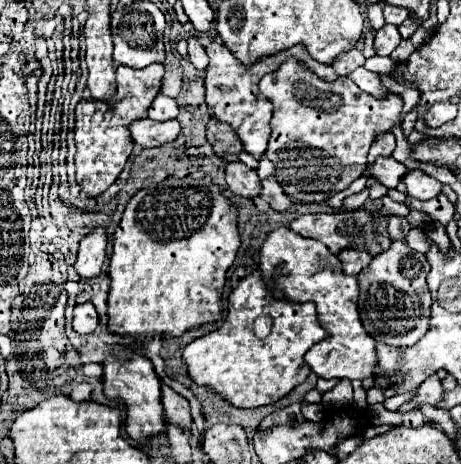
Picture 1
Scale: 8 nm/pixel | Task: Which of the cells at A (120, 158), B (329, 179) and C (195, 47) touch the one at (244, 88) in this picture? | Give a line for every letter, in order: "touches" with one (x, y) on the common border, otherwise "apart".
A: apart
B: touches (272, 102)
C: touches (208, 58)

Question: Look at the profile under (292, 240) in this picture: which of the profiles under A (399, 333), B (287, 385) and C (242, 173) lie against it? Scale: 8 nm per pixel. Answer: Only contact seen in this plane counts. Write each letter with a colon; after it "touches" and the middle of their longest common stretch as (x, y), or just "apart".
A: touches (358, 314)
B: touches (297, 302)
C: apart

